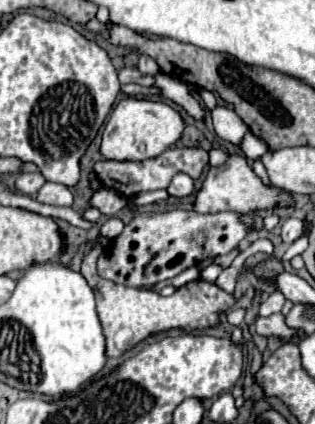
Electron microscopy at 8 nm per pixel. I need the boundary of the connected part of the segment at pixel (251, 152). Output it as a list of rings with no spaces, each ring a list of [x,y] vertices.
[[[248,133],[248,135],[244,137],[240,149],[244,151],[244,155],[246,155],[248,159],[258,159],[258,157],[262,157],[262,155],[268,151],[268,145],[266,145],[262,139],[258,139],[256,135]]]

